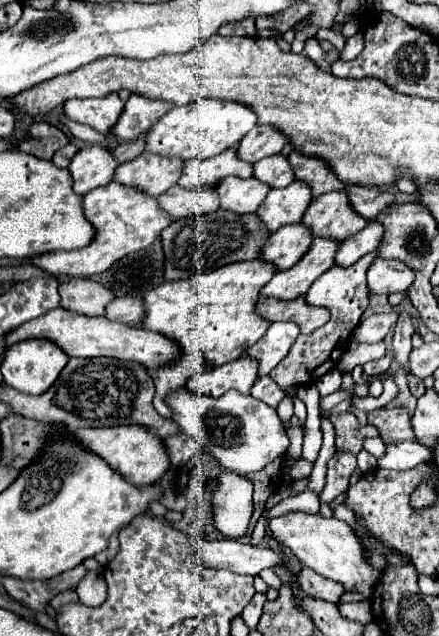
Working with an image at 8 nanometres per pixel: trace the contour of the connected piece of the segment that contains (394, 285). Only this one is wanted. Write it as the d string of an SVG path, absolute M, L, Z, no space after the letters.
M376 258L374 264L368 268L368 288L376 294L404 292L412 286L412 280L412 268L406 268L406 264L400 260Z

